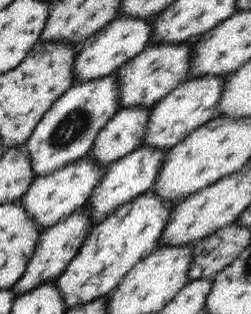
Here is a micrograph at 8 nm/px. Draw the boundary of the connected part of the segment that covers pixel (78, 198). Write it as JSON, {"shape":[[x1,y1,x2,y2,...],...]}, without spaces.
{"shape":[[87,154,85,157,80,157,72,163,55,169,52,173,37,176,32,181,30,189,22,197,24,208,28,210,29,215,39,224,41,229,52,227,62,219,70,217,74,211,88,202,90,195,94,193,94,189,98,187,98,183,106,175,106,171,108,171,108,165,102,164,93,155]]}

